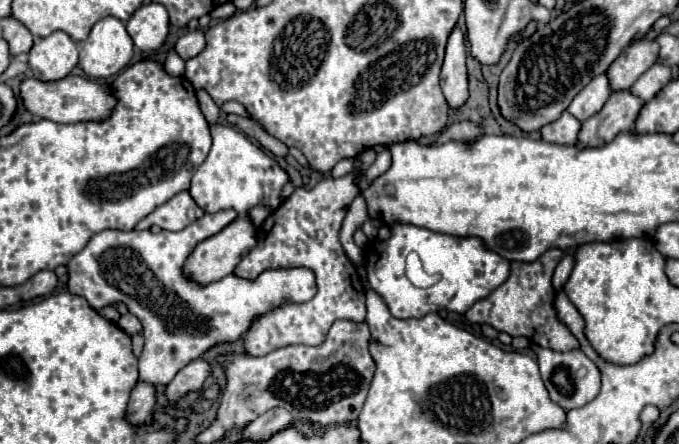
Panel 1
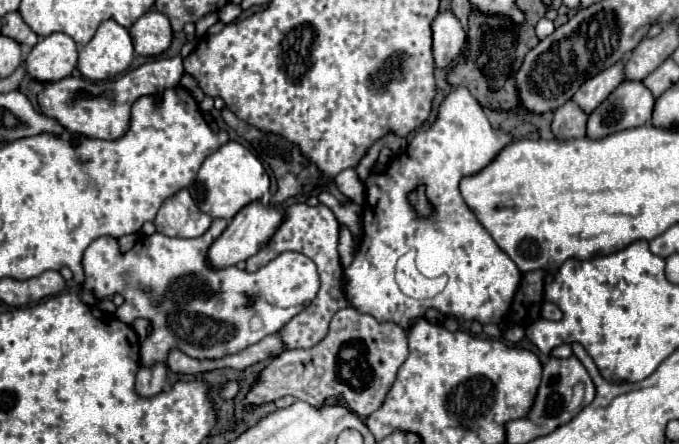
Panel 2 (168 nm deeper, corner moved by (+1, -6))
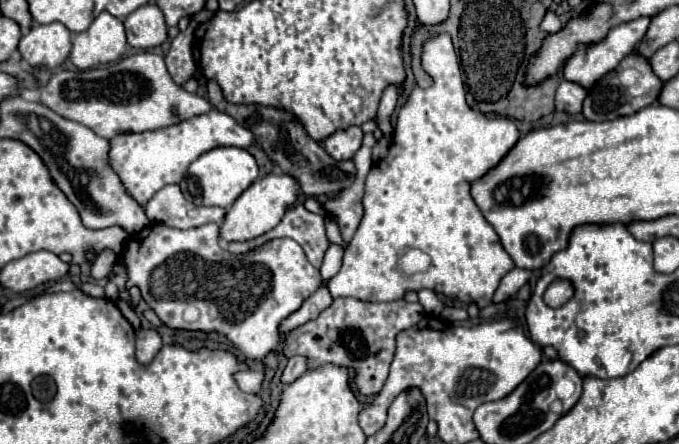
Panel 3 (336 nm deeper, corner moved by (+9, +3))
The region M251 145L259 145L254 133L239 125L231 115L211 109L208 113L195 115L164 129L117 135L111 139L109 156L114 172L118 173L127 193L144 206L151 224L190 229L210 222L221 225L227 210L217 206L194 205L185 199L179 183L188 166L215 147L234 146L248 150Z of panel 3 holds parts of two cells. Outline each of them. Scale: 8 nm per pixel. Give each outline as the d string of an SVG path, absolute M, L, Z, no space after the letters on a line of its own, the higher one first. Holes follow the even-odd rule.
M211 109L208 113L195 115L164 129L117 135L111 139L109 156L114 172L118 173L127 193L139 205L146 206L158 190L166 185L179 184L188 166L203 153L226 146L248 150L251 145L259 145L254 133L239 125L231 115Z
M179 184L158 190L144 206L151 224L163 224L177 229L190 229L206 223L221 225L227 210L217 206L199 206L185 199Z

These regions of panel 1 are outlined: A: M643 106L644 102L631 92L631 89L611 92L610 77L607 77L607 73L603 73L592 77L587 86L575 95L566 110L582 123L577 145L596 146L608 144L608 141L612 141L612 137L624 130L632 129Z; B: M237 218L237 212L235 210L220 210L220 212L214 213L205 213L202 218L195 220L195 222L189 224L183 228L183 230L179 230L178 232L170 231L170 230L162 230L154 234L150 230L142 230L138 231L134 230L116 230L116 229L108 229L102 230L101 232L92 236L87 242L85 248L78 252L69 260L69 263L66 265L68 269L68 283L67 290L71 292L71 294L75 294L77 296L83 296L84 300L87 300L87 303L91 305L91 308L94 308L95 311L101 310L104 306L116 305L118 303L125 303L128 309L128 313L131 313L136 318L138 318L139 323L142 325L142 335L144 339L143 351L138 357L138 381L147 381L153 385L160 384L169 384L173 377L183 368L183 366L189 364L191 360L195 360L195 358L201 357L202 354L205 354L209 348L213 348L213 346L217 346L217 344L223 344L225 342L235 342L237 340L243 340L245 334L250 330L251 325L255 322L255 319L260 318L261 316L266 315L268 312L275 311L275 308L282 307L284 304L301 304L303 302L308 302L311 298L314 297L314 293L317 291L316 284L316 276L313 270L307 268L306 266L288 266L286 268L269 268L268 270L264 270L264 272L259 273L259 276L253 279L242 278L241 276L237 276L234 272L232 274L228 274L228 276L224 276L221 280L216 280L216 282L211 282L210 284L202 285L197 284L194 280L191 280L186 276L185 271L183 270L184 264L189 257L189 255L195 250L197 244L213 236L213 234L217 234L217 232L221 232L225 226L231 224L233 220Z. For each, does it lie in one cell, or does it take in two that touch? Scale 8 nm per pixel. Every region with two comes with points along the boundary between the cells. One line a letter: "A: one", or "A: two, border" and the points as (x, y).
A: two, border (612, 92), (602, 106), (582, 123)
B: one

